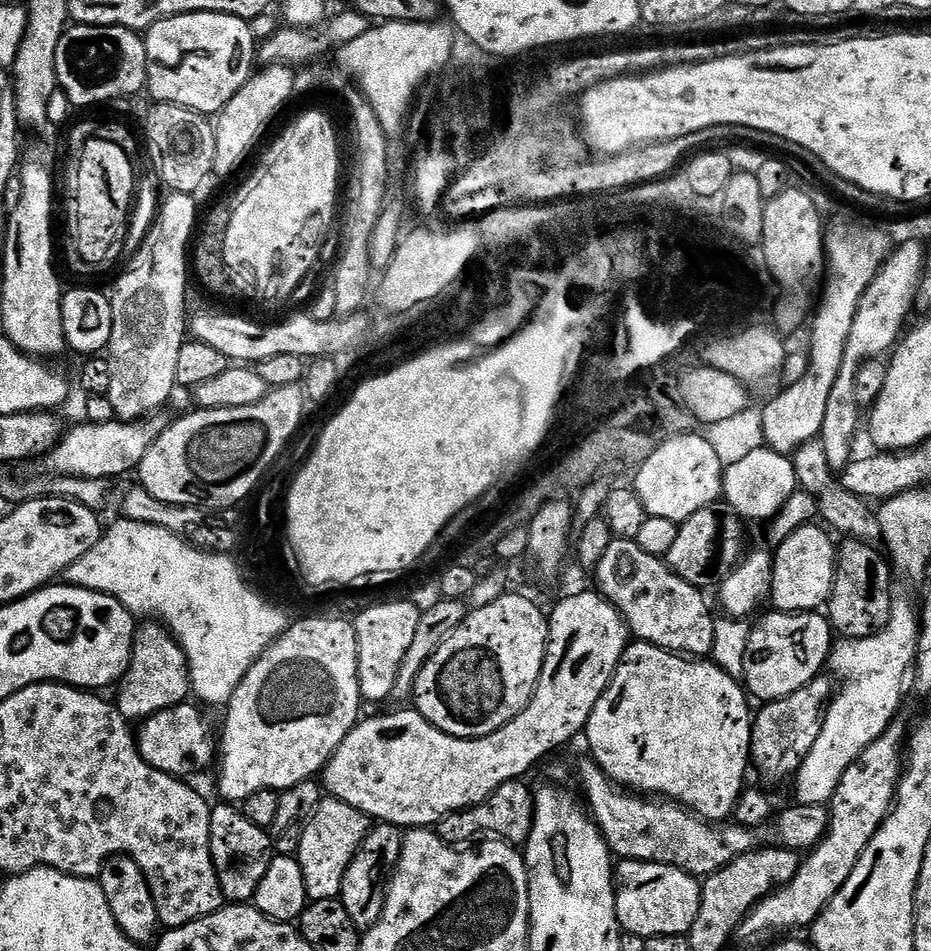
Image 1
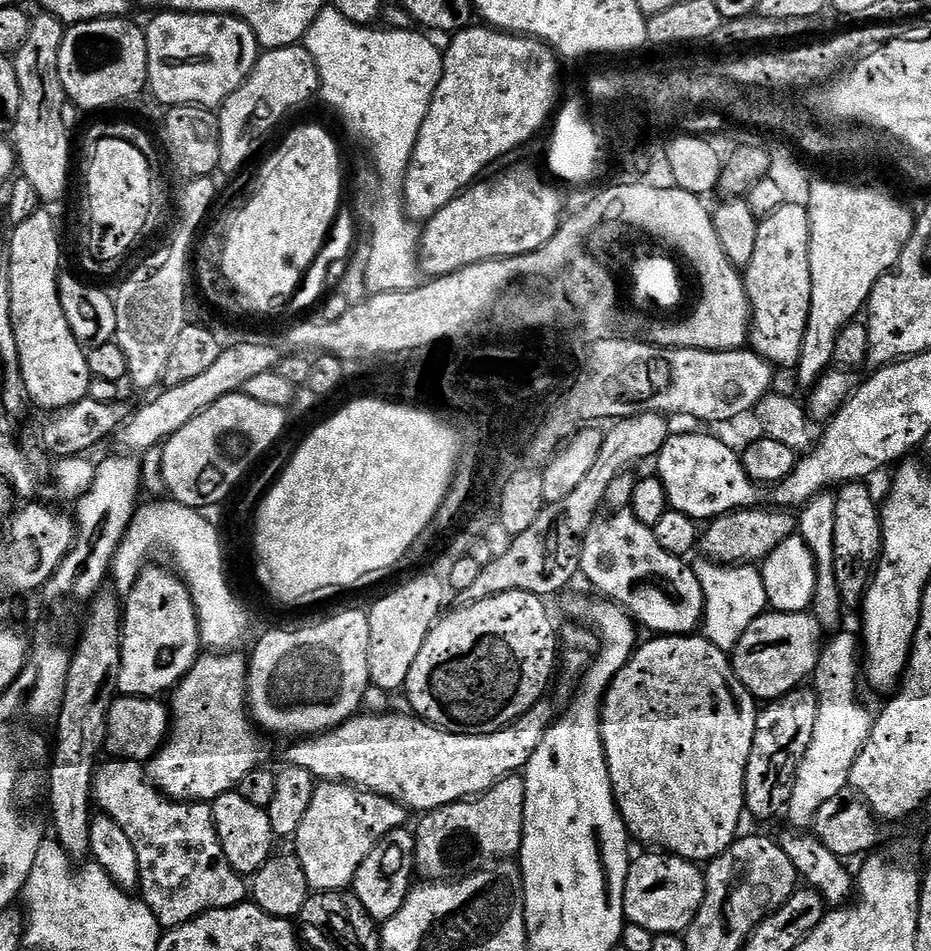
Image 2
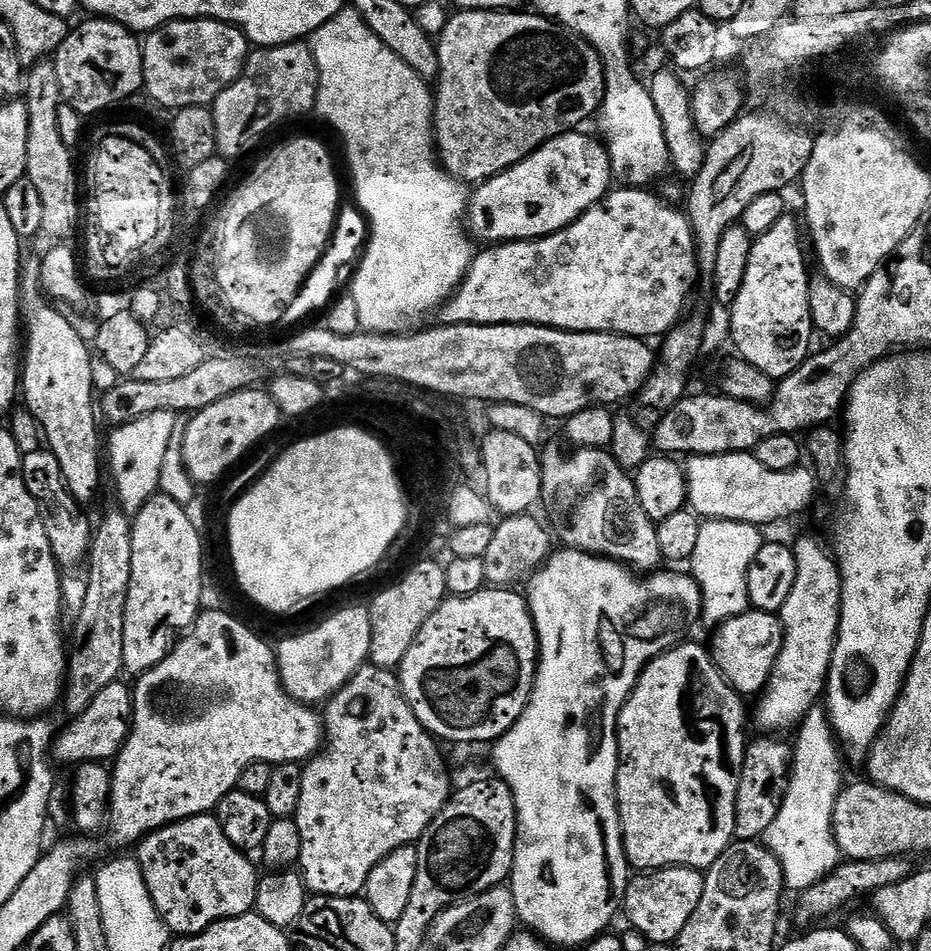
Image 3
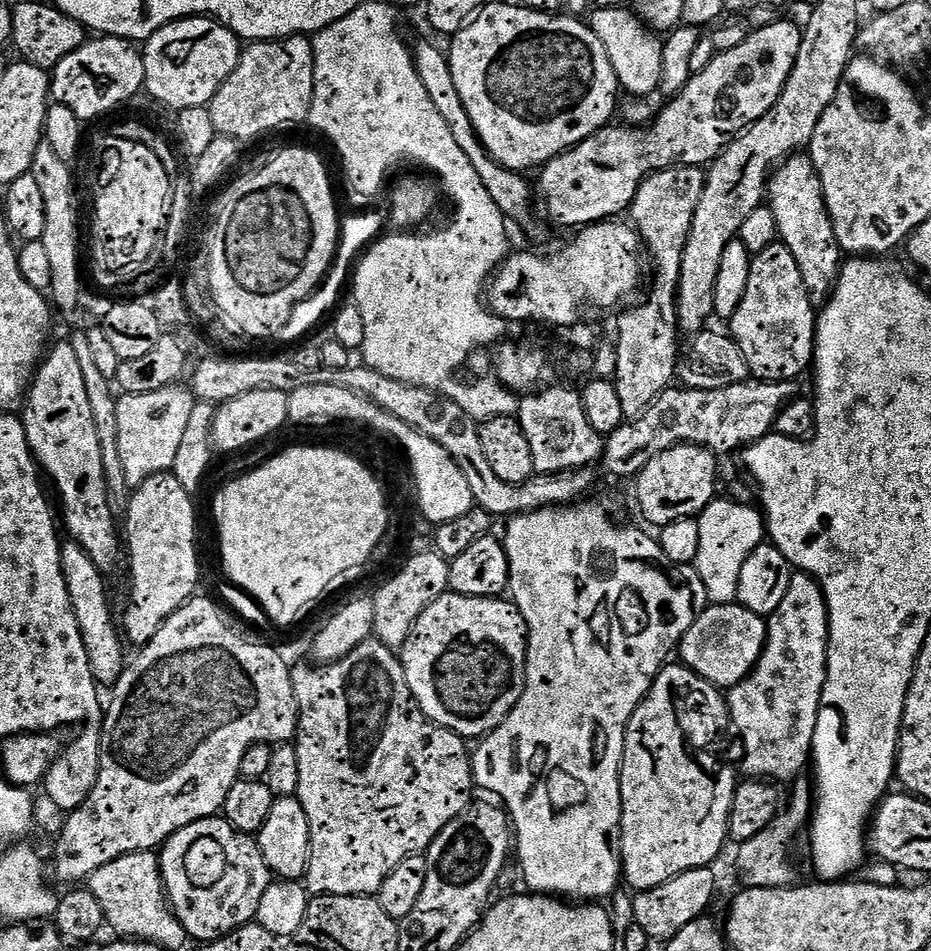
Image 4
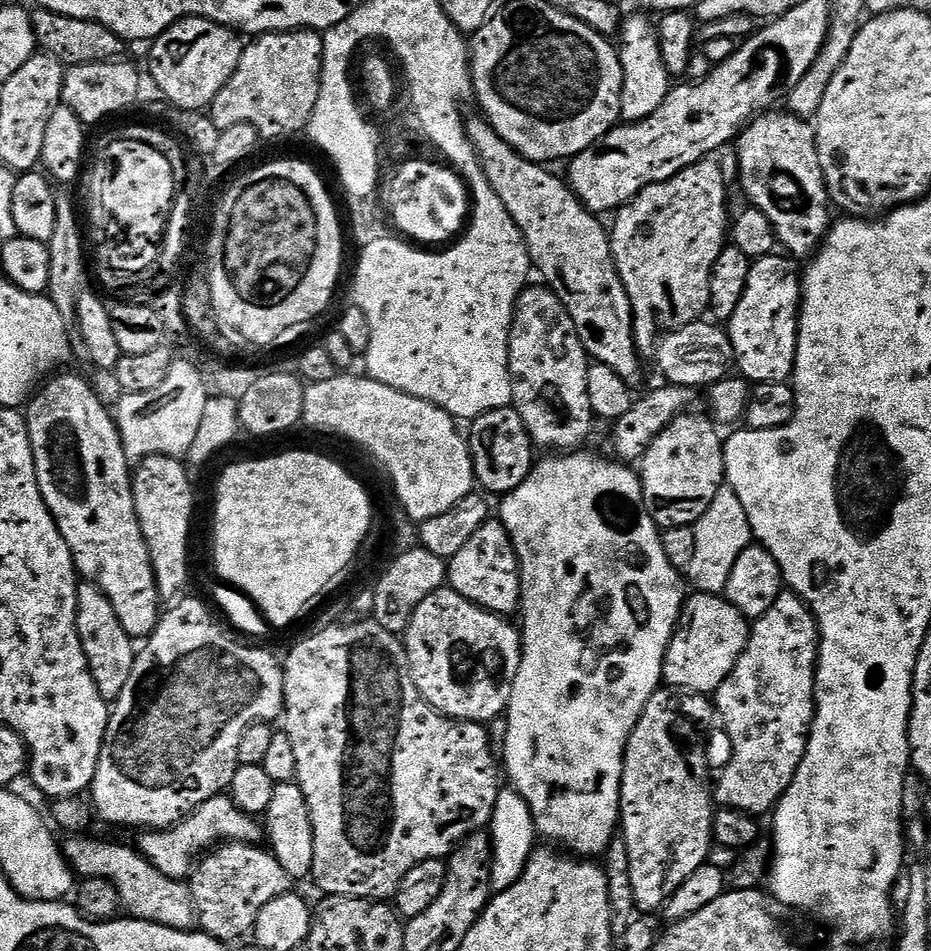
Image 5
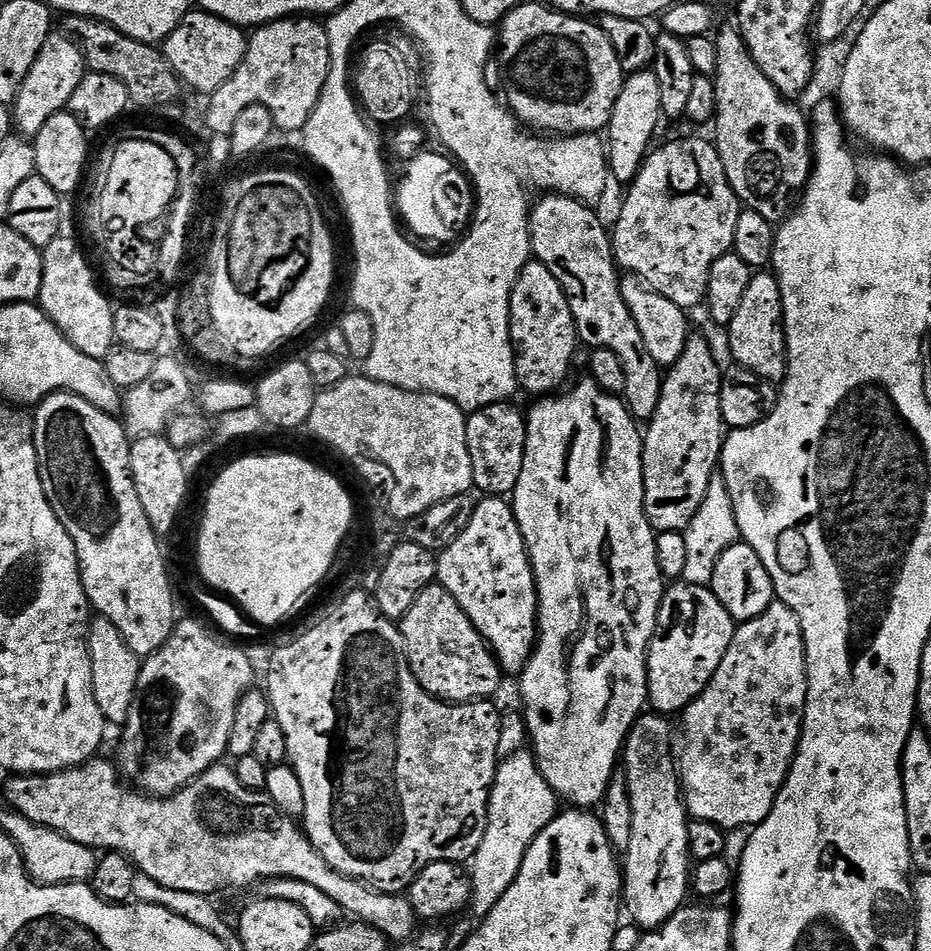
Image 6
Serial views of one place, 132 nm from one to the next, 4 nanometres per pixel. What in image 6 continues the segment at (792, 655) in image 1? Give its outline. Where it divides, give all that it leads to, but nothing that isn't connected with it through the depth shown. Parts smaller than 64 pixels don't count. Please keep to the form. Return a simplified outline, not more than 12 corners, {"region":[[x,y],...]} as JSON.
{"region":[[673,583],[648,647],[648,704],[683,713],[737,627],[711,587]]}

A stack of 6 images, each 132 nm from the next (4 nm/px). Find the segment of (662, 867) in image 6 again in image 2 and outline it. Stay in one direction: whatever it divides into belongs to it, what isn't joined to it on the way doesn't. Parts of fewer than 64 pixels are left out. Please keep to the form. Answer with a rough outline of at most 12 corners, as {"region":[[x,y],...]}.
{"region":[[700,634],[643,641],[600,737],[633,841],[738,838],[758,704]]}

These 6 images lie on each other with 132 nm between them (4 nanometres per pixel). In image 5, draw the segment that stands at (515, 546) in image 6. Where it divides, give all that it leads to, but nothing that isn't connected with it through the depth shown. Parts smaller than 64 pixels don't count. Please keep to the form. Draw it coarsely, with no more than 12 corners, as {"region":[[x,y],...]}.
{"region":[[499,519],[447,561],[450,587],[505,618],[520,563]]}

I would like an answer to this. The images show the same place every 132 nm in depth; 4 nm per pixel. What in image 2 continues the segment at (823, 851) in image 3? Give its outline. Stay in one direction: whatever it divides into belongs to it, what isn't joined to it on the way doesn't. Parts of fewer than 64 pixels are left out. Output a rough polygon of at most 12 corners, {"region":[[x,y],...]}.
{"region":[[858,640],[821,647],[814,738],[786,817],[804,830],[849,787],[873,713],[856,693]]}

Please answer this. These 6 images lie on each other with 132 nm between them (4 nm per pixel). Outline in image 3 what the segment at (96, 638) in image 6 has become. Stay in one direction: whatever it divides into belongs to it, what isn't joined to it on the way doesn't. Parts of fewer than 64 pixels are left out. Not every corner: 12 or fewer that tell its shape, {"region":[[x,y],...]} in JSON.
{"region":[[13,411],[22,478],[61,569],[88,559],[92,524],[45,446],[39,422]]}

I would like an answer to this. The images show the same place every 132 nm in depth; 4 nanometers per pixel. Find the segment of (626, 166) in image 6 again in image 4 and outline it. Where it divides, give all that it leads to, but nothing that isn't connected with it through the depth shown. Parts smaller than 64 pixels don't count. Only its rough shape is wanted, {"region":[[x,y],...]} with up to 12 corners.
{"region":[[595,9],[619,87],[656,92],[664,46],[633,9]]}

